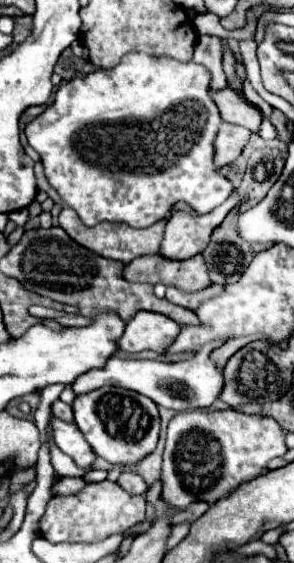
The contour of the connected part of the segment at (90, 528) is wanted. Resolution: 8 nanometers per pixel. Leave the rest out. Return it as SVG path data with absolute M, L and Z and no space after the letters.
M108 479L100 483L88 483L80 493L56 495L48 501L46 513L40 519L40 533L50 543L60 543L60 541L94 543L106 539L112 533L130 529L134 523L142 521L144 509L146 509L144 497L132 497Z

